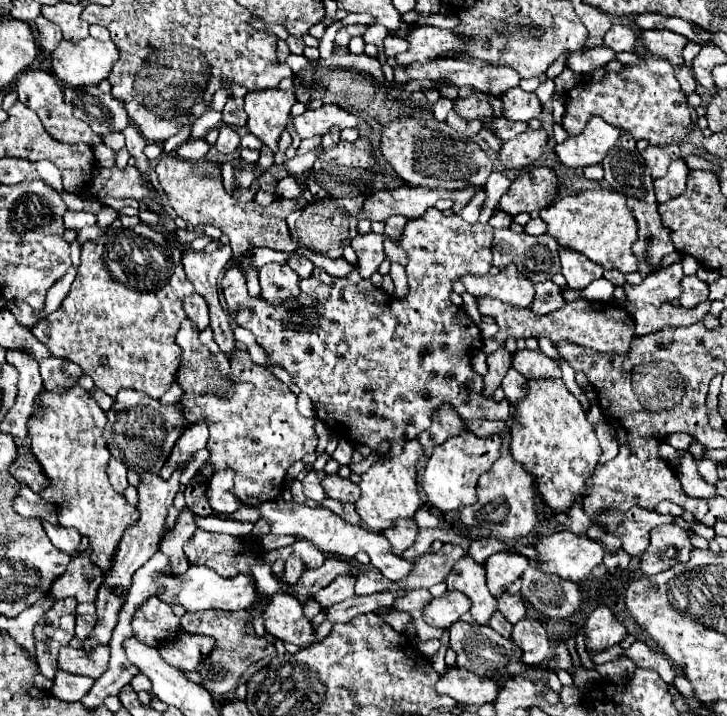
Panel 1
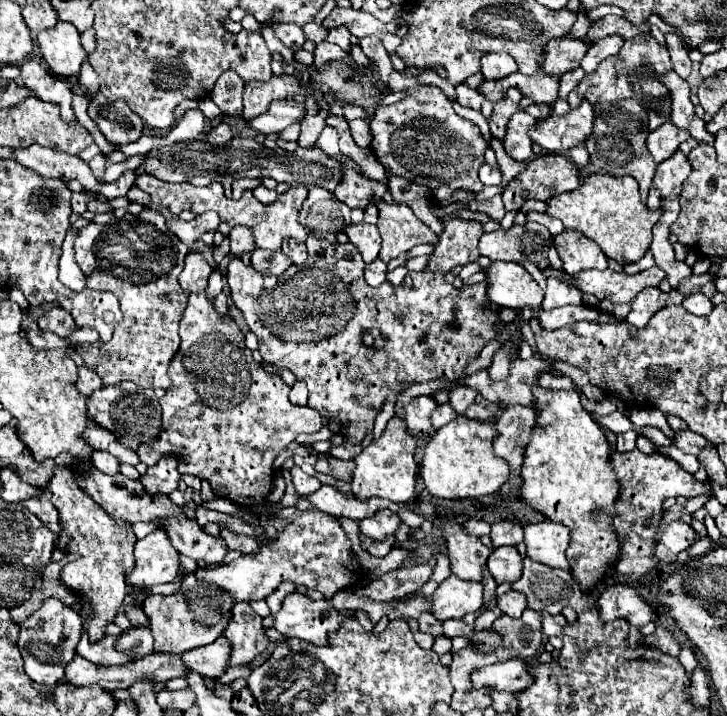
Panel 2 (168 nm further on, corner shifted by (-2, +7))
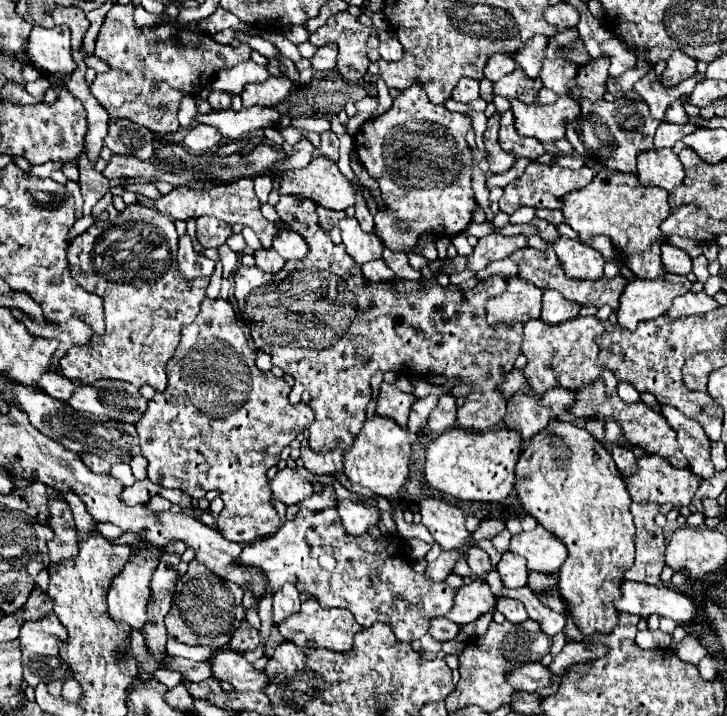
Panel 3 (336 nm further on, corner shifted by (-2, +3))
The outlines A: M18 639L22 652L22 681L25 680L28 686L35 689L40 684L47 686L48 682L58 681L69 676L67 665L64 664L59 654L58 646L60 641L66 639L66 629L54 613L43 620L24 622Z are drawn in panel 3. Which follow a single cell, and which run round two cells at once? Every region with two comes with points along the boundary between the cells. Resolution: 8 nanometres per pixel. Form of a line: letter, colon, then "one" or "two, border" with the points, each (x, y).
A: one

